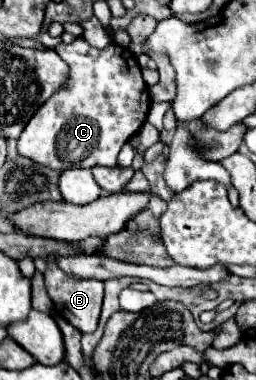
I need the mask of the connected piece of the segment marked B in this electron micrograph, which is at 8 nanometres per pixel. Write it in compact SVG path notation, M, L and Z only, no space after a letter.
M48 254L46 256L46 272L44 272L44 280L46 280L46 290L54 302L56 312L60 312L78 332L82 334L90 334L96 330L98 326L98 318L100 318L100 308L102 308L104 297L104 284L99 280L86 280L70 276L64 270L60 270L56 266L56 254Z

